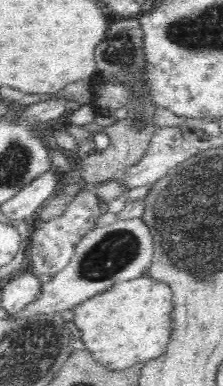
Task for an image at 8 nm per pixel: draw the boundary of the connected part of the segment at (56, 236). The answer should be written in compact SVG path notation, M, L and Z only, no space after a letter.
M81 191L79 195L75 195L75 199L69 203L67 211L61 217L36 224L33 229L33 235L31 235L29 248L27 249L32 254L31 266L29 267L32 273L37 278L40 275L55 276L65 269L71 261L81 239L99 225L97 217L103 213L103 210L104 208L100 200L94 193L91 193L91 191Z

